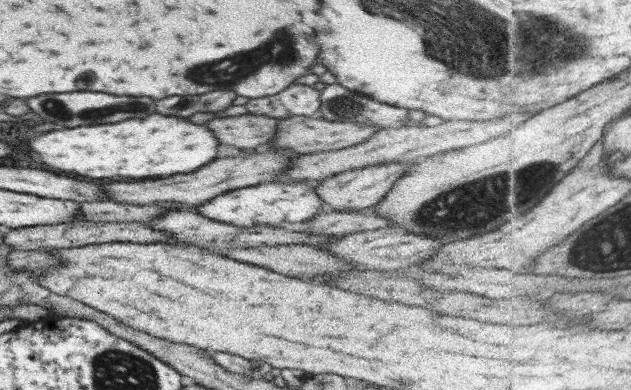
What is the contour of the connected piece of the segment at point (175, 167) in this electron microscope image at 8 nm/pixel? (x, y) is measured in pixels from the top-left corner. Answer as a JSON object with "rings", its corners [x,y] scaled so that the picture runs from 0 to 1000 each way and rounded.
{"rings":[[[230,295],[227,305],[195,305],[170,321],[138,321],[68,341],[46,362],[62,408],[94,438],[122,444],[141,459],[239,459],[274,444],[300,444],[344,397],[344,356],[325,321],[309,321],[284,300]]]}

